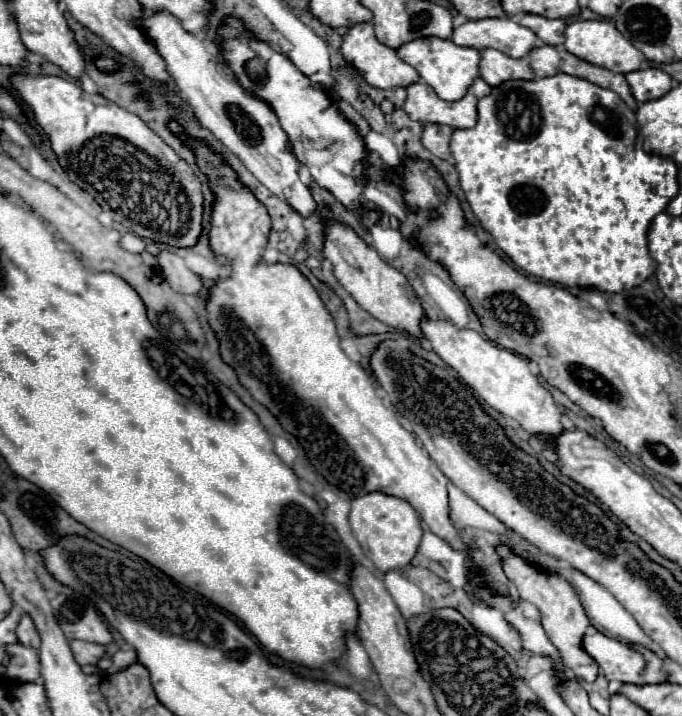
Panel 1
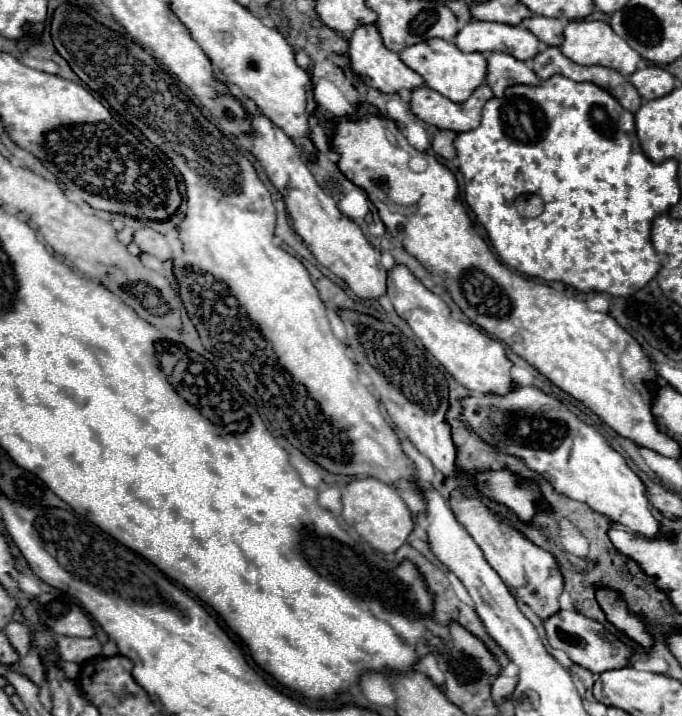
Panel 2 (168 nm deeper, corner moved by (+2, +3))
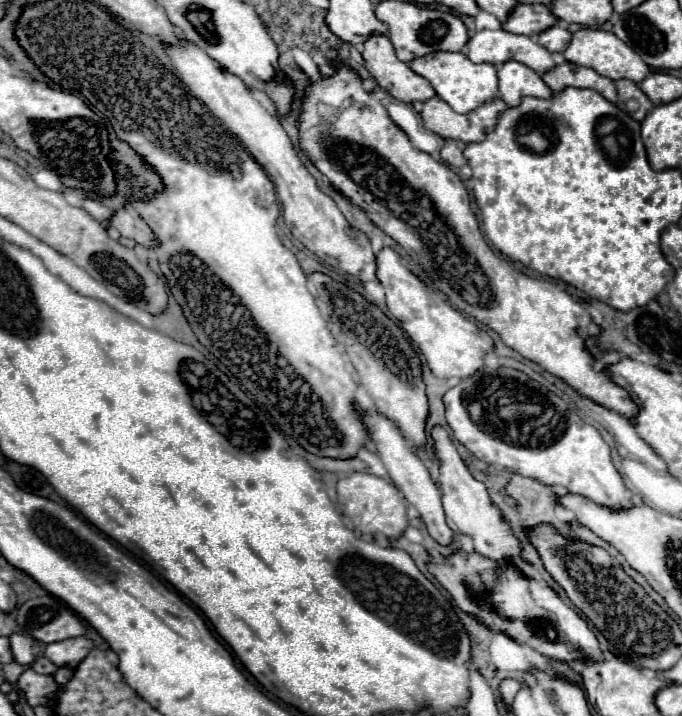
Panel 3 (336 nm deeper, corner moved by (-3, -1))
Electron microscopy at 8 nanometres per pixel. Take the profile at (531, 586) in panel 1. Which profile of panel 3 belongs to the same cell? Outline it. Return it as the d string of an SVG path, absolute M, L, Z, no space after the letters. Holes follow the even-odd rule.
M440 426L432 428L432 438L434 438L434 448L436 448L436 458L440 460L440 480L442 480L442 504L448 520L454 522L456 530L470 536L474 540L474 550L490 560L508 560L516 562L522 560L522 544L516 538L514 530L510 528L508 520L502 516L500 508L490 500L488 488L478 482L466 464L462 462L456 446L452 444L448 432Z

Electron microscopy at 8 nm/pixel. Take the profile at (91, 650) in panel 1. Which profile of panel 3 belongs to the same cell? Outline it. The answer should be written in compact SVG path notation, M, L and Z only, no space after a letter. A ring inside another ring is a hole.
M68 638L62 642L52 642L46 646L44 656L60 666L78 666L86 654L94 648L94 642L88 638Z

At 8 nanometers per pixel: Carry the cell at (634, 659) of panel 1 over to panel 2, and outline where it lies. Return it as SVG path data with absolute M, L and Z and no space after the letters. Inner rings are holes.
M575 610L555 612L547 620L543 620L543 628L547 632L547 642L551 648L563 650L575 664L579 664L595 674L601 674L605 670L613 670L613 668L623 668L623 666L627 666L627 660L631 656L631 650L617 638L605 634L603 626L599 622L595 622ZM599 634L603 634L603 636L599 636Z

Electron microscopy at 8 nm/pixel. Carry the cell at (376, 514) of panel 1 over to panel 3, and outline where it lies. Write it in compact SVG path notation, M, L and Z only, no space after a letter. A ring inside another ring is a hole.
M352 474L338 482L338 506L350 526L362 534L384 534L390 540L396 540L404 534L408 528L408 516L406 516L406 502L402 500L396 486L370 476L370 474Z

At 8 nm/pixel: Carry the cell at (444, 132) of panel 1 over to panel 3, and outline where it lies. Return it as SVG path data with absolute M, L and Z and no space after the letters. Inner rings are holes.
M446 140L446 144L444 144L444 148L442 148L442 160L444 162L448 162L450 166L454 166L454 168L460 168L460 166L464 166L466 164L466 158L464 158L464 148L466 148L466 144L462 142L462 140Z

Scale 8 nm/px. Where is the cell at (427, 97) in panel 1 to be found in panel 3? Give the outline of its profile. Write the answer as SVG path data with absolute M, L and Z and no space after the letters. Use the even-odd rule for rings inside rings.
M430 98L424 102L420 116L424 126L434 134L470 144L484 140L484 136L492 130L492 124L496 124L496 116L500 116L504 108L504 100L494 98L468 114L458 114L444 100Z

